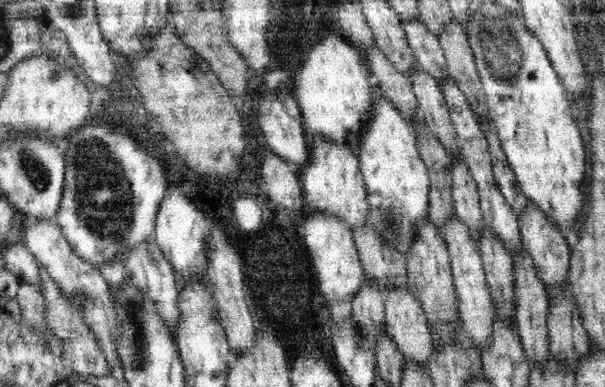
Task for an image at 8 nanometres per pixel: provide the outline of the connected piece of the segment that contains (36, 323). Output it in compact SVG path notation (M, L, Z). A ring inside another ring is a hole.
M17 283L17 285L16 300L22 309L22 316L38 331L39 335L48 339L52 353L56 356L61 355L62 342L54 337L52 330L46 326L45 299L39 285L32 283Z

